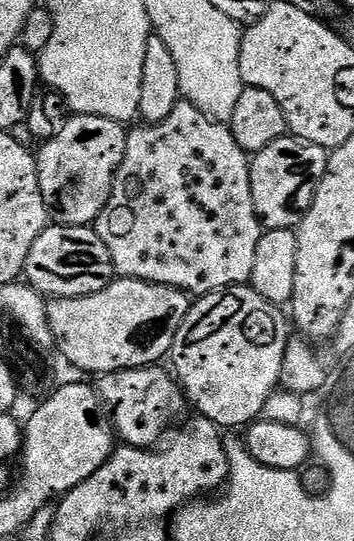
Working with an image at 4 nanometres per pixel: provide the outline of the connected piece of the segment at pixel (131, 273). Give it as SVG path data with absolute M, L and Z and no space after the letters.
M180 102L176 106L176 110L172 110L172 114L168 114L168 118L164 118L164 122L159 124L143 123L141 127L131 127L127 131L124 162L118 167L112 194L96 221L96 231L100 242L104 242L104 246L108 246L108 254L112 254L115 273L127 280L143 280L149 284L172 286L182 292L190 293L194 298L207 296L210 292L219 292L222 288L249 285L252 278L252 266L256 266L256 246L260 246L260 238L264 231L264 225L258 219L256 206L252 202L251 157L239 146L229 127L223 121L213 120L211 116L204 114L196 106L185 102Z

